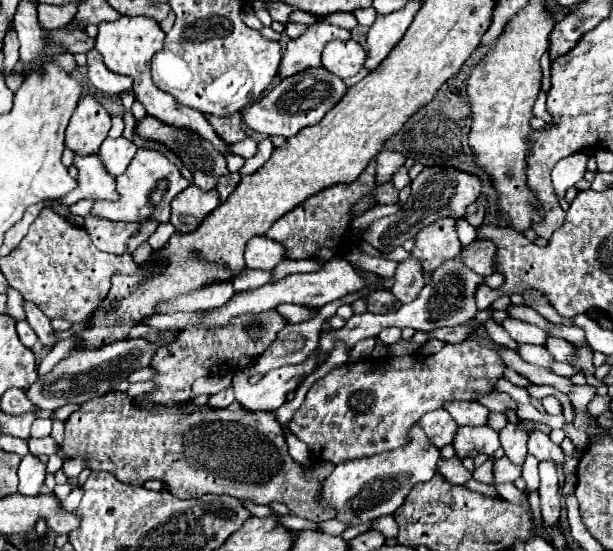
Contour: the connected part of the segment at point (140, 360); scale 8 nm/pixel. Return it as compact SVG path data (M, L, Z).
M129 339L125 343L111 343L109 347L101 347L101 351L75 351L61 359L49 375L37 379L37 383L25 393L31 403L41 409L59 409L67 403L85 403L89 399L95 399L97 381L121 383L129 377L129 373L141 367L149 367L155 349L157 347L145 339Z

